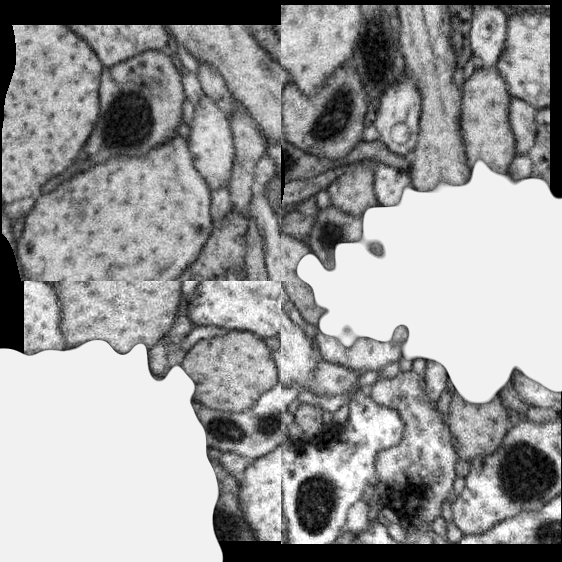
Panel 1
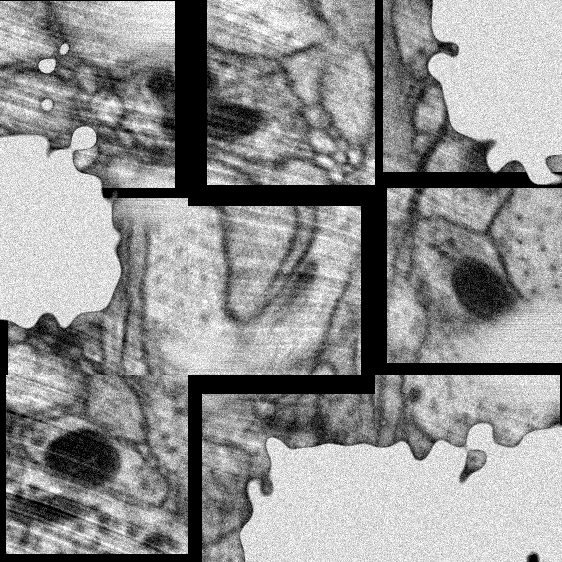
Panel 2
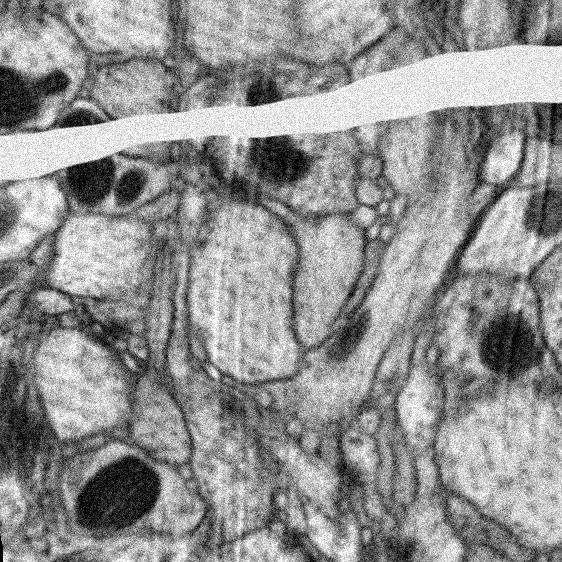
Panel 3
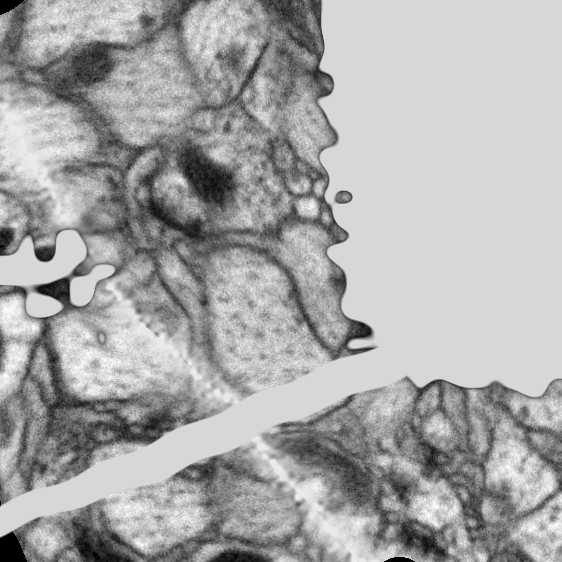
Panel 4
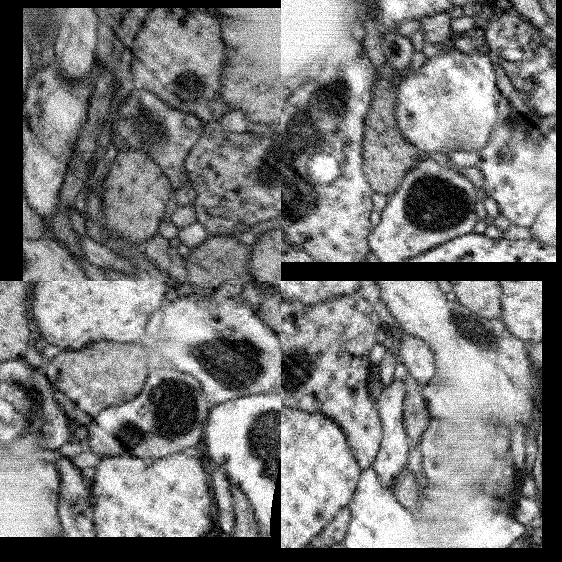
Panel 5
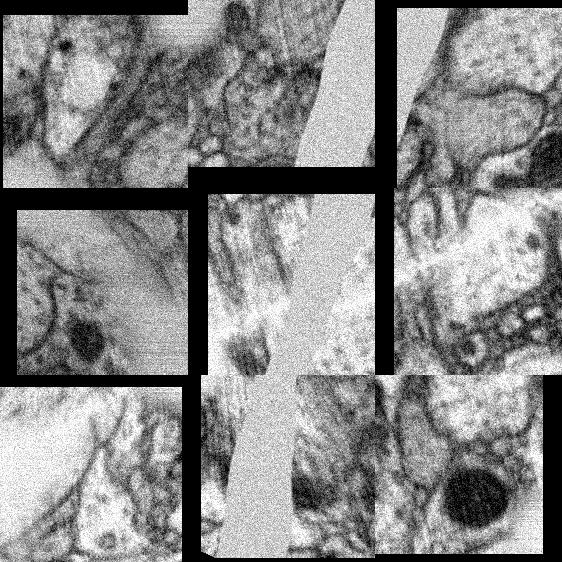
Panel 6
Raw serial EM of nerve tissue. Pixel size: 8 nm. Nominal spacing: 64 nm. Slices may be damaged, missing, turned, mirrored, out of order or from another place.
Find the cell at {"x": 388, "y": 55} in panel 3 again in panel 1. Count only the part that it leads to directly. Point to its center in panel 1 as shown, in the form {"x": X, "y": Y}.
{"x": 520, "y": 115}

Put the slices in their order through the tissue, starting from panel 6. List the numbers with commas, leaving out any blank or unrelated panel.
6, 5, 4, 3, 2, 1

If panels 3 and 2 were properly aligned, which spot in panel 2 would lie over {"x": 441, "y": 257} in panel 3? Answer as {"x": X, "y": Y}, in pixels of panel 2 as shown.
{"x": 400, "y": 200}

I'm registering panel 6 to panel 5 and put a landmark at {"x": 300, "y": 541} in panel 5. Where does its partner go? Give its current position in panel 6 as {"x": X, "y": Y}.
{"x": 23, "y": 523}

